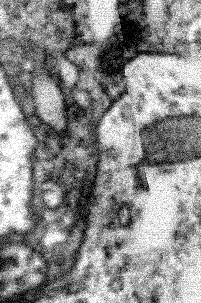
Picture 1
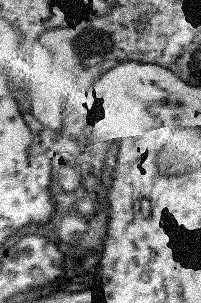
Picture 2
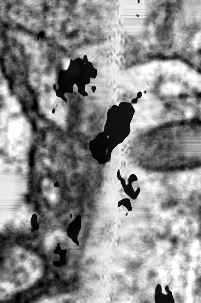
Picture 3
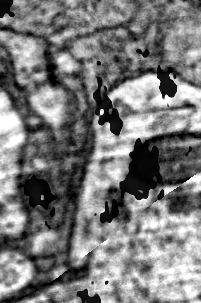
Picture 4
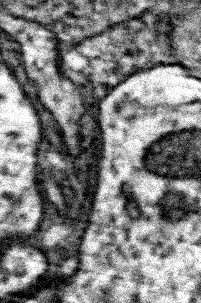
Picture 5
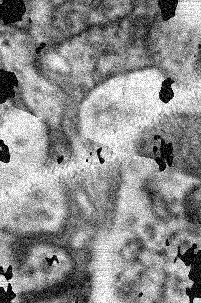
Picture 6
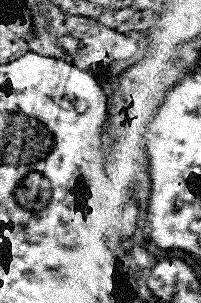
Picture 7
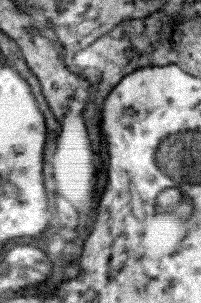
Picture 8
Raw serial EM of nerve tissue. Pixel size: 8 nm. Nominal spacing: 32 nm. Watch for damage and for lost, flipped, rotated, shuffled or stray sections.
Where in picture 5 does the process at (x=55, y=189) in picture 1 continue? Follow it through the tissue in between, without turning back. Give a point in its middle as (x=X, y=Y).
(x=54, y=194)

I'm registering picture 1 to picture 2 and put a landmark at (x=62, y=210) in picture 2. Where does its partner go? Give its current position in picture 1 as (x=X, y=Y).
(x=46, y=227)

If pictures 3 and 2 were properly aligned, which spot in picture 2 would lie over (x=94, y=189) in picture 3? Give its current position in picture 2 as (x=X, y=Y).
(x=112, y=188)

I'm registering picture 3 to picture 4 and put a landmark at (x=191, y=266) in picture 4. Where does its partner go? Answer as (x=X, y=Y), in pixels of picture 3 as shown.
(x=183, y=262)

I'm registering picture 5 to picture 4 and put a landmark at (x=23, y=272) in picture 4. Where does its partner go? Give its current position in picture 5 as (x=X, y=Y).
(x=33, y=264)

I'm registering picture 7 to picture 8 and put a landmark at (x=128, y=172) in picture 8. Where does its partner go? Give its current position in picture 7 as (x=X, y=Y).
(x=80, y=161)

